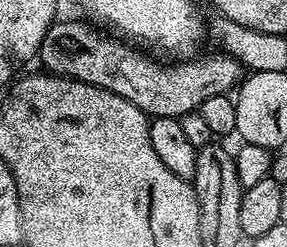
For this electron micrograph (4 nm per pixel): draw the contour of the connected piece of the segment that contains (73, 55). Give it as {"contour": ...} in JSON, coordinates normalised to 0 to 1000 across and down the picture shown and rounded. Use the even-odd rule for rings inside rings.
{"contour":[[[268,69],[226,93],[199,85],[181,97],[160,150],[146,150],[132,239],[153,251],[157,291],[216,304],[230,320],[300,328],[314,344],[411,377],[411,393],[439,393],[439,409],[481,425],[505,466],[551,482],[624,482],[631,466],[693,441],[718,393],[819,372],[857,304],[833,247],[791,215],[700,219],[638,247],[571,247],[585,255],[554,255],[498,215],[516,219],[456,170],[366,134],[345,105]]]}

